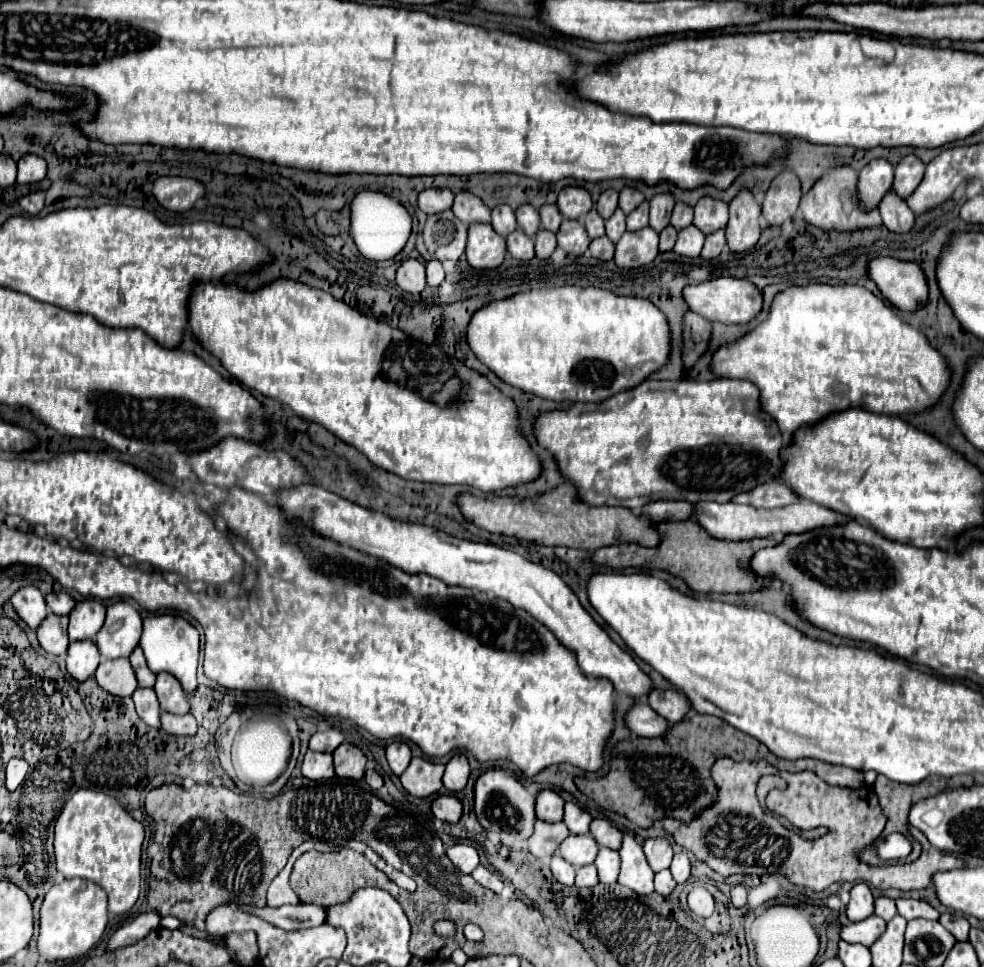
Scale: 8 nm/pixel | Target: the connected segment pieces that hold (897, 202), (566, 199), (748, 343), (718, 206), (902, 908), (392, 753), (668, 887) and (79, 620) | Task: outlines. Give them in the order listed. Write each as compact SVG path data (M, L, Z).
M890 189L890 191L882 197L878 209L880 209L880 215L882 215L884 225L886 225L890 231L898 231L898 233L910 231L910 227L912 227L912 223L914 223L914 213L912 213L912 209L906 205L906 201L904 201L894 189Z
M564 187L558 195L558 209L564 219L582 219L592 207L592 197L584 187Z
M814 283L814 285L792 285L780 293L774 295L770 311L768 311L768 319L764 323L760 323L758 327L754 327L750 333L742 335L740 339L736 339L734 343L726 343L720 345L714 353L712 353L712 363L710 363L710 371L718 377L718 379L744 379L754 383L760 389L760 407L764 413L768 413L776 423L778 429L782 433L782 437L790 437L798 427L810 425L820 421L822 417L826 417L832 411L842 411L846 407L862 407L868 409L872 413L886 413L886 415L896 415L896 413L908 413L908 411L924 411L926 407L930 407L940 393L946 389L948 383L948 371L944 365L942 355L930 347L928 339L914 327L910 327L908 323L900 321L894 311L876 295L872 295L868 289L860 287L860 285L826 285L826 283Z
M710 195L702 197L694 207L694 225L702 233L712 233L714 229L726 227L728 221L728 205Z
M896 899L896 907L898 907L898 913L904 917L904 919L916 919L916 917L922 917L922 919L938 919L940 913L930 907L926 901L922 899Z
M394 741L392 745L386 747L386 759L388 759L388 765L394 771L394 775L402 775L412 761L410 747L402 741Z
M668 869L666 871L658 871L654 875L654 885L656 885L656 891L660 895L670 895L674 891L674 887L676 887L676 883L672 881L672 875L670 875Z
M86 599L76 603L76 607L70 611L70 625L68 625L70 639L72 641L92 639L102 627L104 615L106 615L106 607L98 601Z

